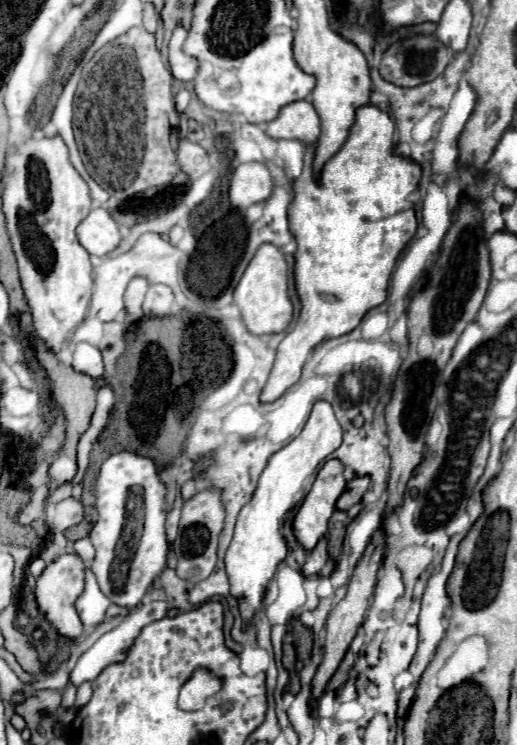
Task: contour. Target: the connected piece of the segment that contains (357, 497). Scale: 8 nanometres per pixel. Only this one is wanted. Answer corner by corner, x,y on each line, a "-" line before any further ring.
354,477
352,481
348,481
346,485
346,491
340,495
338,503
336,503
336,509
342,509
346,511
348,507
352,507
354,503
360,503
362,501
362,495
366,493
370,485
370,477

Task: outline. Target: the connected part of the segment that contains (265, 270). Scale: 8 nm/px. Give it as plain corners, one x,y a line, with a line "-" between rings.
270,243
260,245
260,249
252,257
250,265
246,267
246,271
234,291
234,303
238,305
248,331
254,335
282,333
290,325
292,315
294,315
294,307
288,297
286,259
278,247
274,247

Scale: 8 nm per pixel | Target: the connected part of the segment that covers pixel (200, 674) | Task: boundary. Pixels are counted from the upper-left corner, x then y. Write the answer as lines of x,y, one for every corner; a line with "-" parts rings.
196,669
192,679
180,691
180,707
188,709
188,711
192,711
196,707
202,707
206,697
220,691
220,685
222,685
220,679
216,679
210,671

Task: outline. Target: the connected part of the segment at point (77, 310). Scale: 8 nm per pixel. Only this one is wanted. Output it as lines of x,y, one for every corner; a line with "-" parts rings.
60,137
28,139
16,155
6,159
6,179
4,179
4,215
6,227
12,239
12,247
18,261
18,271
22,279
22,289
32,311
32,323
36,337
56,355
68,345
70,333
84,319
90,295
92,295
92,265
88,251
80,245
76,237
78,223
90,213
90,191
78,171
68,159
68,149

